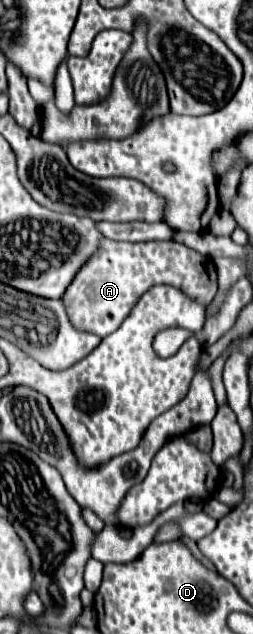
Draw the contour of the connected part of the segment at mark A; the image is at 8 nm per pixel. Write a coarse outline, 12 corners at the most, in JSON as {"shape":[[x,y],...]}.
{"shape":[[103,239],[63,301],[107,337],[139,295],[173,285],[207,307],[209,257],[175,241]]}

